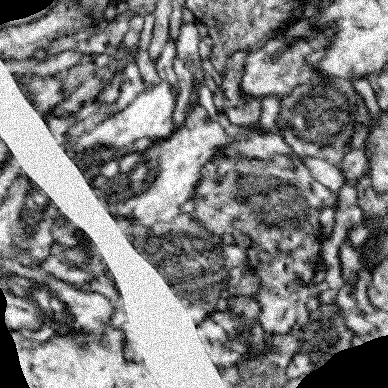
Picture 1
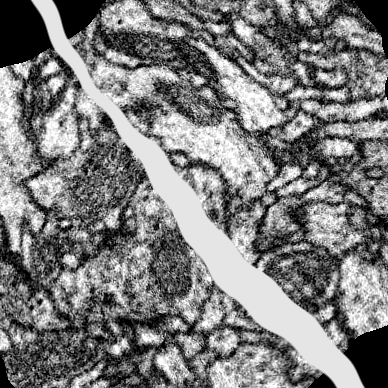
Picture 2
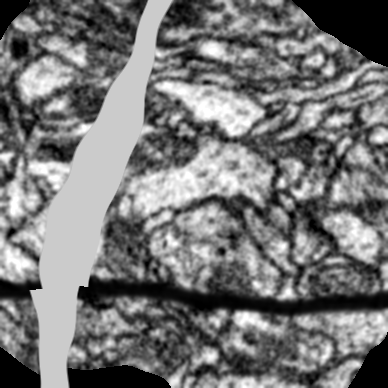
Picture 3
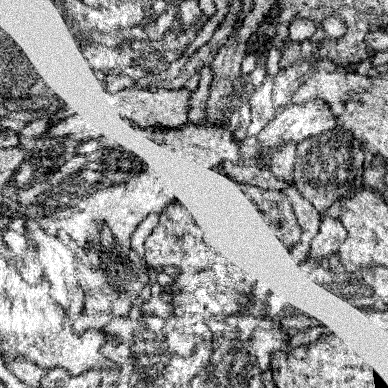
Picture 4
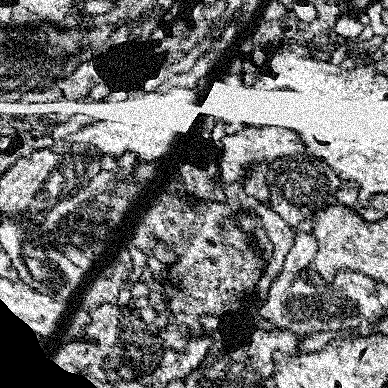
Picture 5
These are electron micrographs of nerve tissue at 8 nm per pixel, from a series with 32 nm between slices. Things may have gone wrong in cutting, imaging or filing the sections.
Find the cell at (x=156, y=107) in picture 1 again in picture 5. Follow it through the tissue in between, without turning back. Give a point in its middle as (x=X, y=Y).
(x=149, y=138)

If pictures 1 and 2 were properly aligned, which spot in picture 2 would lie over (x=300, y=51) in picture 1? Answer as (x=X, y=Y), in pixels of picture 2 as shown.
(x=364, y=239)

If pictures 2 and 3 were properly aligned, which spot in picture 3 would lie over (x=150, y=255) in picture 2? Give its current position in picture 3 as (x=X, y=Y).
(x=200, y=285)

